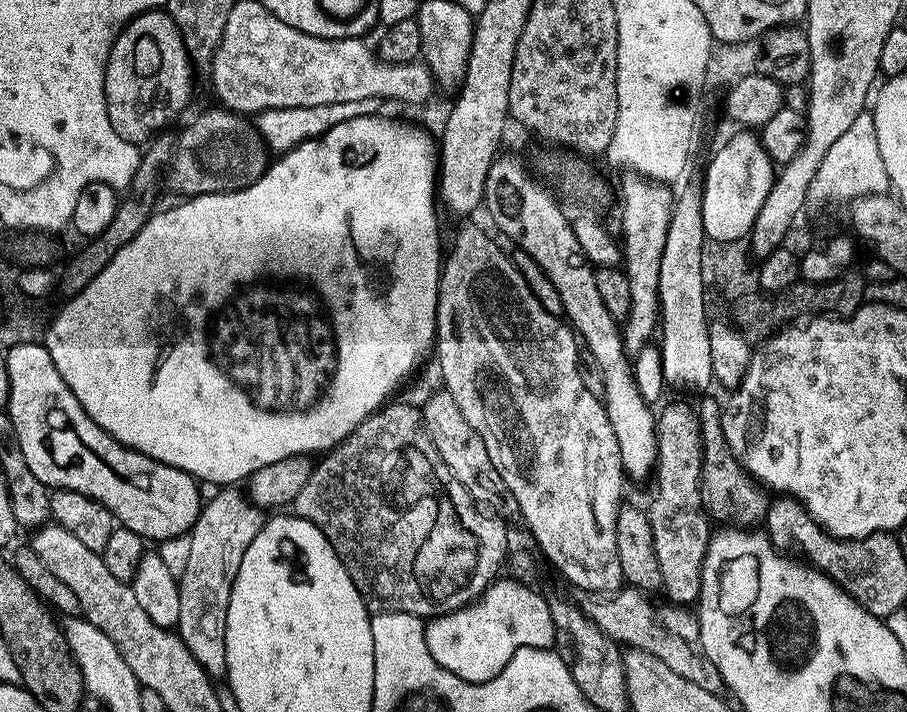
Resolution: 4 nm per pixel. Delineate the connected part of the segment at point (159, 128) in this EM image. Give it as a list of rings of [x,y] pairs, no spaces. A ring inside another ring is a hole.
[[[153,10],[135,16],[118,34],[108,55],[108,62],[104,65],[104,93],[110,122],[122,139],[129,140],[130,143],[137,146],[143,145],[145,142],[151,141],[157,134],[163,133],[167,129],[164,127],[187,106],[188,99],[192,96],[194,68],[184,45],[180,24],[175,19],[172,21],[166,13],[160,11]]]

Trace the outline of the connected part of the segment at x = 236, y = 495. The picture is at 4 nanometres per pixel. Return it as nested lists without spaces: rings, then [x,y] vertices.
[[[224,486],[218,498],[201,507],[200,516],[190,529],[190,562],[186,565],[185,573],[179,578],[180,605],[176,628],[190,654],[212,678],[223,677],[226,673],[226,610],[230,606],[230,590],[234,586],[238,566],[242,566],[242,554],[246,554],[246,546],[254,542],[265,521],[265,509],[253,503],[239,487]]]

